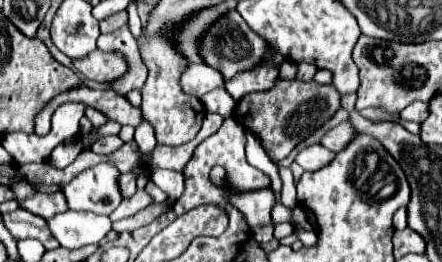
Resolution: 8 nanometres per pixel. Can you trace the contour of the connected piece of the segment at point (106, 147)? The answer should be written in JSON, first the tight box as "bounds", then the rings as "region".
{"bounds":[92,136,124,154],"region":[[[104,136],[104,138],[100,138],[92,144],[92,150],[98,152],[98,154],[110,154],[110,152],[118,150],[122,144],[124,142],[118,136]]]}

